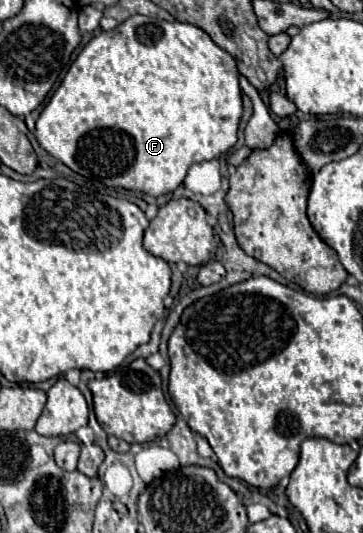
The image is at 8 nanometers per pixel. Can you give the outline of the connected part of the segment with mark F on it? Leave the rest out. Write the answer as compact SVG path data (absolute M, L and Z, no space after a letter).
M131 16L125 22L121 22L115 30L101 32L95 36L77 56L77 60L71 64L67 76L63 78L61 86L55 90L47 106L43 108L41 116L37 118L37 142L41 148L45 148L53 158L61 160L65 166L69 166L73 172L89 178L89 180L99 180L105 186L111 188L127 188L127 190L137 190L153 196L169 194L177 190L191 164L195 162L205 162L219 158L223 152L235 146L237 142L237 128L239 128L239 118L241 118L243 106L241 106L241 88L239 88L239 70L237 62L231 54L223 52L201 28L185 22L167 22L159 18L149 18L149 16Z

